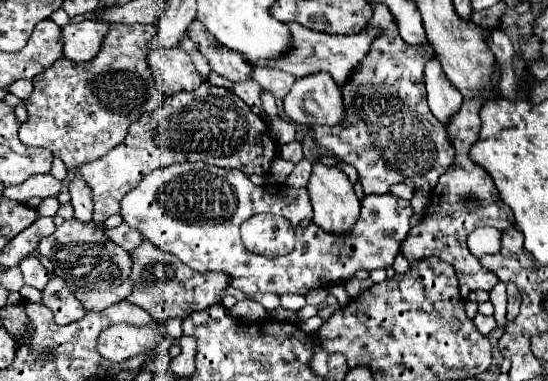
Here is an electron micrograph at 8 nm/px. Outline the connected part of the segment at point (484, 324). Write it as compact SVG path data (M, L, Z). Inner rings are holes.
M476 315L472 321L474 321L474 327L476 327L482 335L488 335L488 333L496 327L494 315L488 315L488 317L486 317L486 315Z

